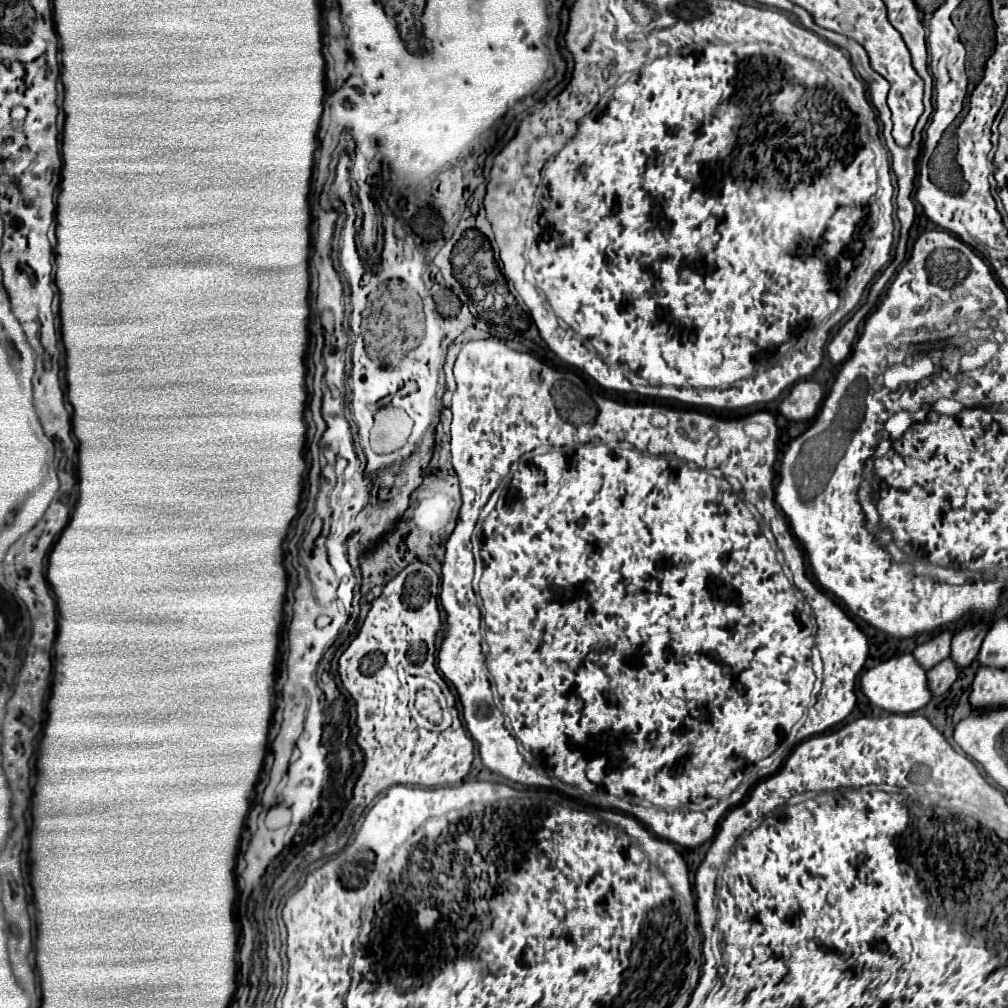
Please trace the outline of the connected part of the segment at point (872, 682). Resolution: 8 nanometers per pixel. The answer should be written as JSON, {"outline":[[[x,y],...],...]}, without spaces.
{"outline":[[[898,655],[884,663],[878,663],[876,667],[864,671],[860,677],[860,691],[866,695],[866,699],[890,713],[912,713],[916,709],[922,709],[930,699],[932,693],[926,691],[926,671],[914,663],[912,655]]]}

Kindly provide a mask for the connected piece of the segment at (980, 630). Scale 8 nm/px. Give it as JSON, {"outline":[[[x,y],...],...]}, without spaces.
{"outline":[[[980,623],[978,627],[964,627],[954,633],[952,645],[950,645],[950,659],[958,669],[966,669],[976,659],[978,647],[986,633],[988,633],[988,627]]]}

